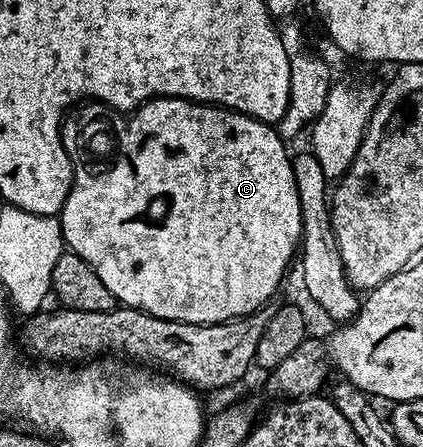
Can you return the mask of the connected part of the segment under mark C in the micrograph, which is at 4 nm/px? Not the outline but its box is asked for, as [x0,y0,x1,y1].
[58,96,300,324]

